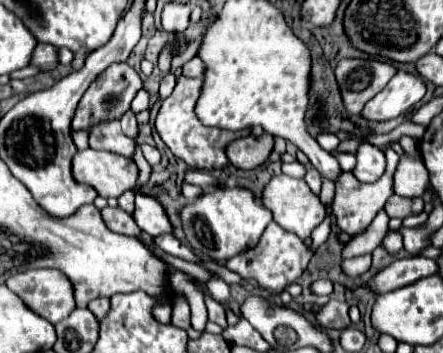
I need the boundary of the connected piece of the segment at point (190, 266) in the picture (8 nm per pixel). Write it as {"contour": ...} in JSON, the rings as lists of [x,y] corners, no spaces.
{"contour":[[[151,245],[151,247],[153,247],[154,249],[154,254],[156,256],[161,257],[159,258],[160,260],[163,260],[164,262],[173,266],[176,269],[184,271],[190,277],[199,279],[203,281],[204,283],[206,283],[212,276],[211,272],[207,271],[206,269],[204,269],[203,267],[197,264],[187,262],[183,259],[166,254],[161,249],[159,249],[156,245],[154,246]]]}

